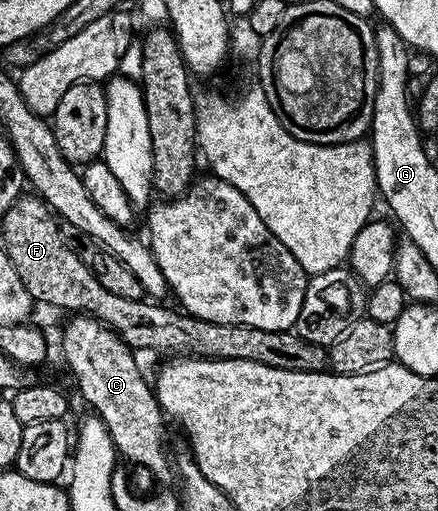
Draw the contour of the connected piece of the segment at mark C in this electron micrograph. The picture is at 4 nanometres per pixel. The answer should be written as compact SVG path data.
M77 313L65 327L65 332L61 335L61 351L65 354L65 363L73 370L73 375L77 378L77 387L81 390L81 395L90 403L92 414L98 415L107 425L107 433L111 433L113 448L122 460L129 463L142 463L145 467L150 467L161 479L172 480L175 475L171 466L171 455L165 452L165 423L166 416L157 403L157 392L147 380L141 376L141 367L137 364L138 356L132 347L129 347L116 331L100 323L92 315Z

